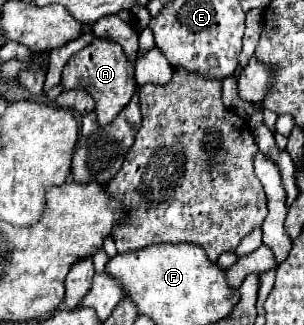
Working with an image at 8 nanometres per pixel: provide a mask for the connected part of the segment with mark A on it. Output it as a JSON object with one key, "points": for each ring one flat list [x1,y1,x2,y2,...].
{"points":[[93,39,93,43,89,47,75,53,63,69,61,85,65,89,87,89,89,95,93,95,93,99,97,103,95,105,97,121,101,127,111,123,121,113,121,109,131,101,131,97,137,89,133,67,127,61,123,49,117,43,111,43,107,39]]}

